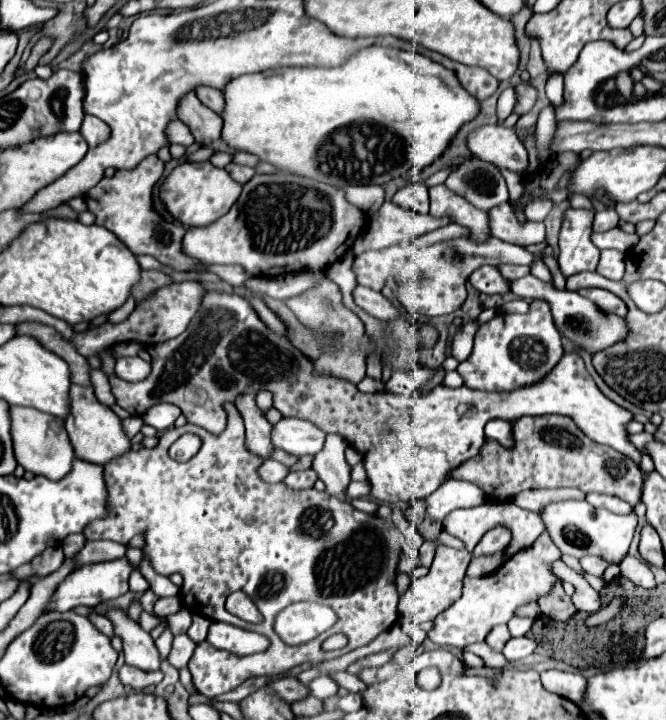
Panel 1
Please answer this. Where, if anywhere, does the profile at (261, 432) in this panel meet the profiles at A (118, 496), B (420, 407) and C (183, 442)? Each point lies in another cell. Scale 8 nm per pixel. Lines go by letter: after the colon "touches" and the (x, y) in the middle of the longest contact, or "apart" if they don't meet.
A: touches (244, 434)
B: touches (243, 394)
C: apart

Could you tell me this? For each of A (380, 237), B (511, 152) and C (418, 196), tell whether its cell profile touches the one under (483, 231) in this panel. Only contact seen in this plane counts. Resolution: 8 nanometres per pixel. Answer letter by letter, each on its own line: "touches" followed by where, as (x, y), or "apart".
A: touches (439, 218)
B: apart
C: touches (428, 200)

